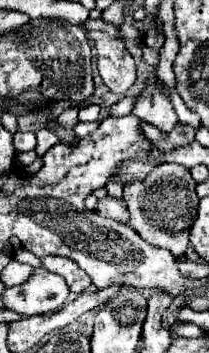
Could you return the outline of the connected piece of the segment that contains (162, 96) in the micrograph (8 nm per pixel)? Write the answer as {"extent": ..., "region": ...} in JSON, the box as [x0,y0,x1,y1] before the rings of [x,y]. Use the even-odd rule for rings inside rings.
{"extent":[132,79,178,133],"region":[[[158,79],[156,93],[140,93],[132,107],[132,115],[158,127],[162,133],[168,133],[178,123],[178,117],[172,107],[172,101],[170,101],[168,93],[164,93],[164,89],[166,89],[166,85]]]}

